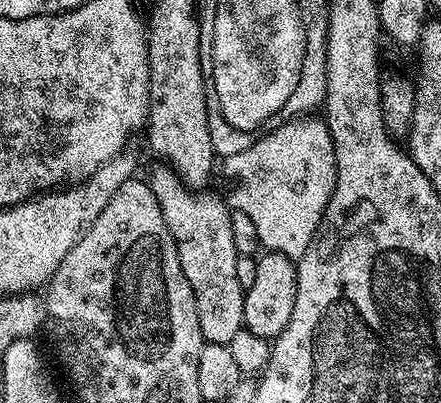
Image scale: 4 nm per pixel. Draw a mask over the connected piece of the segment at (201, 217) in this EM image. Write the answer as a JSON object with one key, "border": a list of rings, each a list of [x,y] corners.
{"border":[[[157,163],[153,174],[147,177],[155,199],[163,211],[163,219],[175,239],[179,251],[179,263],[191,291],[195,295],[195,307],[199,311],[199,331],[202,342],[210,345],[228,345],[231,338],[243,328],[243,303],[245,290],[239,287],[235,272],[238,253],[231,236],[230,208],[224,200],[212,197],[209,191],[192,191],[164,163]]]}

